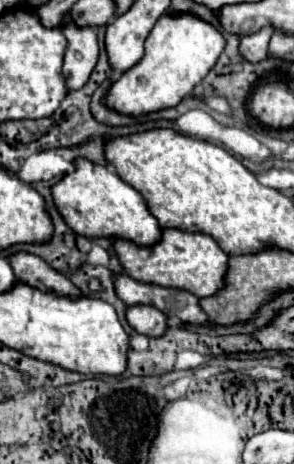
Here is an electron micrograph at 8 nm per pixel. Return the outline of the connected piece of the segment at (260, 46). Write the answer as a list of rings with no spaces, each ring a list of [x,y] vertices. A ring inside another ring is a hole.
[[[264,26],[262,30],[248,34],[248,36],[240,36],[240,56],[252,64],[268,58],[268,42],[272,36],[272,26]]]

